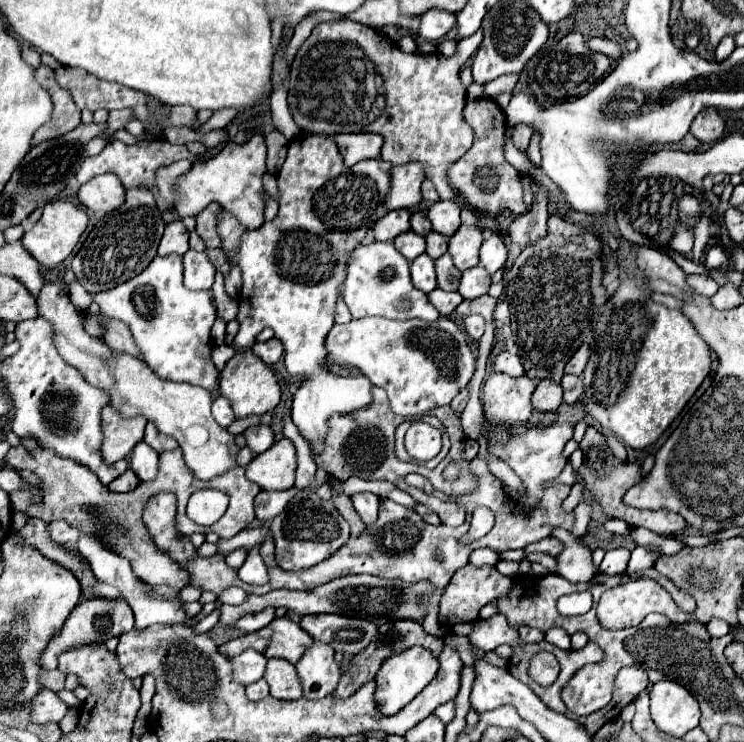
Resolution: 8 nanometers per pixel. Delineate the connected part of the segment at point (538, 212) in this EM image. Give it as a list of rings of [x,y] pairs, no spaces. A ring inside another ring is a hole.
[[[534,183],[534,191],[536,191],[536,199],[534,199],[532,209],[518,215],[508,229],[512,241],[518,243],[520,249],[524,249],[526,245],[534,243],[542,237],[546,237],[546,223],[548,223],[546,189],[540,183]]]

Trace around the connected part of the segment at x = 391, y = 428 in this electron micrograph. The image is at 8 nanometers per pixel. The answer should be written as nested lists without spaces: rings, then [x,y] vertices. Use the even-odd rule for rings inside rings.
[[[374,387],[374,399],[372,399],[372,405],[368,409],[362,409],[362,411],[356,411],[352,415],[334,415],[330,421],[328,421],[328,435],[326,435],[326,449],[324,453],[316,455],[314,461],[318,467],[326,467],[328,473],[340,481],[346,481],[350,477],[362,477],[362,479],[386,479],[386,481],[392,481],[392,483],[398,483],[398,481],[404,481],[404,477],[408,473],[420,473],[424,477],[430,479],[430,483],[450,495],[450,497],[458,497],[458,495],[464,495],[464,493],[470,493],[476,489],[478,485],[478,479],[470,473],[468,469],[468,463],[460,457],[464,453],[464,443],[466,443],[466,435],[462,431],[462,425],[460,425],[460,417],[452,411],[450,405],[444,405],[444,407],[436,407],[432,411],[440,421],[442,425],[446,427],[448,435],[450,435],[450,441],[452,441],[452,447],[450,447],[450,453],[446,455],[446,459],[442,459],[438,463],[436,469],[426,469],[422,465],[412,465],[412,463],[402,463],[394,457],[394,439],[392,439],[392,433],[396,431],[398,427],[398,415],[392,413],[390,405],[388,405],[388,399],[384,397],[384,389],[378,389]],[[450,461],[456,461],[460,467],[462,467],[462,473],[460,473],[460,479],[458,481],[444,481],[442,479],[442,471],[446,467],[446,463]]]

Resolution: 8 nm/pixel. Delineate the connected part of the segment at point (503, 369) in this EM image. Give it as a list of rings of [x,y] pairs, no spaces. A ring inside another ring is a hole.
[[[502,351],[496,361],[494,361],[494,369],[498,373],[506,373],[510,377],[522,377],[524,375],[524,367],[520,363],[520,357],[516,353],[510,351]]]

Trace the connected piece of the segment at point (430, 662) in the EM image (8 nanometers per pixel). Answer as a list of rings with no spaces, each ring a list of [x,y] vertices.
[[[412,647],[404,653],[396,653],[384,661],[380,667],[380,673],[376,673],[376,709],[378,713],[390,717],[402,711],[436,675],[438,671],[438,659],[432,657],[432,653],[424,647]]]

